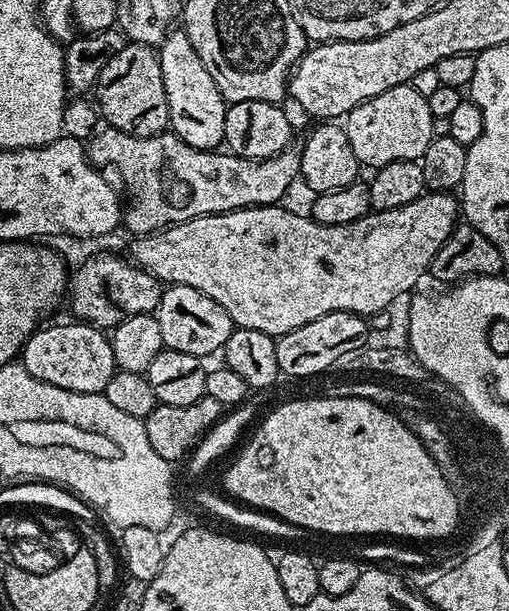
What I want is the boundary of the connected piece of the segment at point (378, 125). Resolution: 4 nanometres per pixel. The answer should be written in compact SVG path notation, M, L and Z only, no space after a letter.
M412 84L391 87L383 91L383 95L375 95L359 107L355 107L347 114L343 121L343 128L347 139L351 139L351 151L355 151L355 159L362 166L373 165L380 167L387 163L396 161L420 161L422 155L427 151L427 147L433 141L431 107L429 98L424 92L413 89Z

